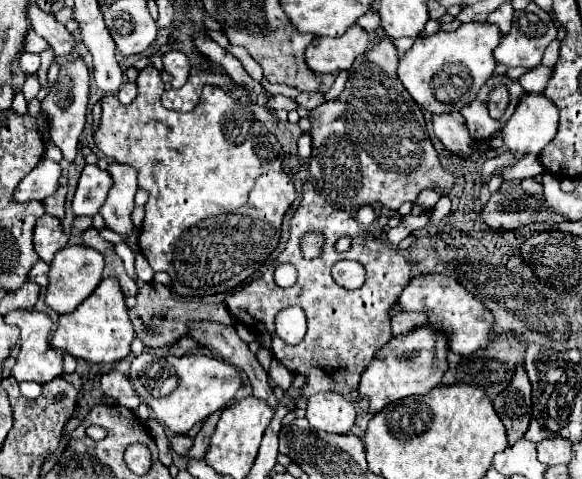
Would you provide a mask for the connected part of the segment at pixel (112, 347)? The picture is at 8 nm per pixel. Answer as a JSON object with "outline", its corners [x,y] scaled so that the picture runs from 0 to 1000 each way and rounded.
{"outline":[[[177,582],[167,603],[122,653],[101,662],[98,691],[91,695],[88,724],[125,745],[139,745],[160,758],[198,758],[225,737],[225,712],[232,708],[229,678],[218,662],[215,620],[201,595],[201,582]]]}

